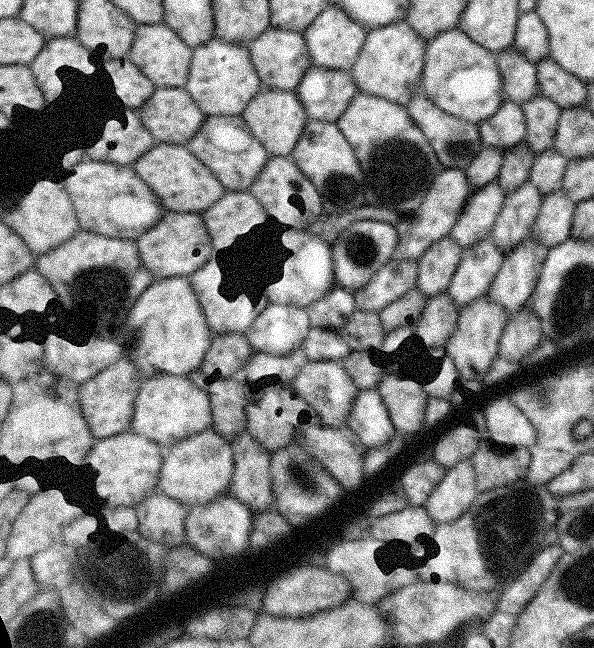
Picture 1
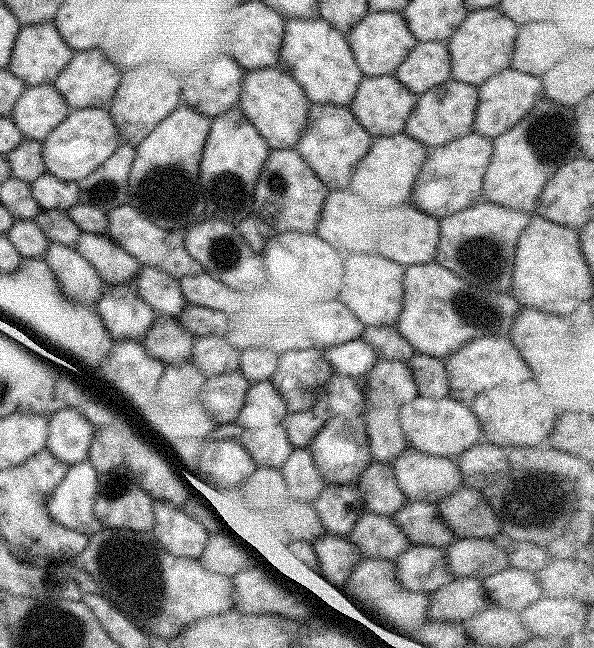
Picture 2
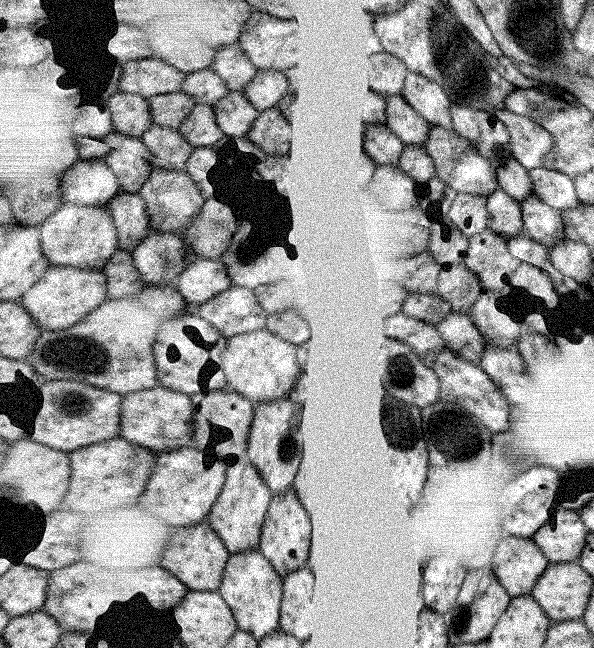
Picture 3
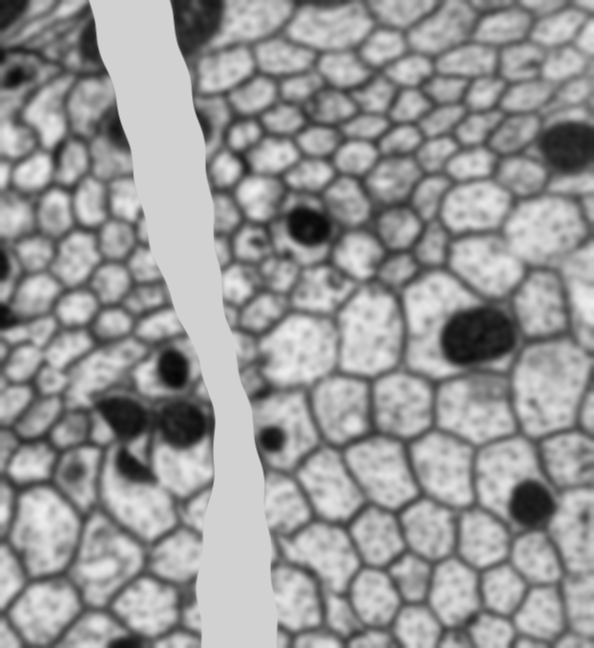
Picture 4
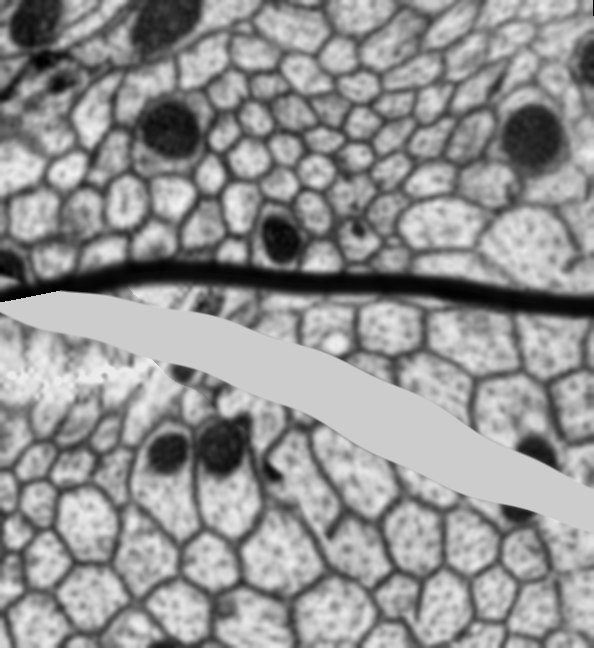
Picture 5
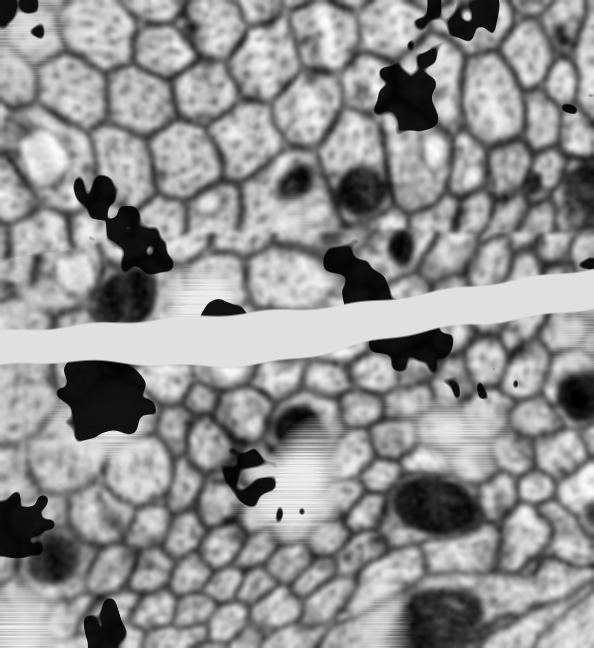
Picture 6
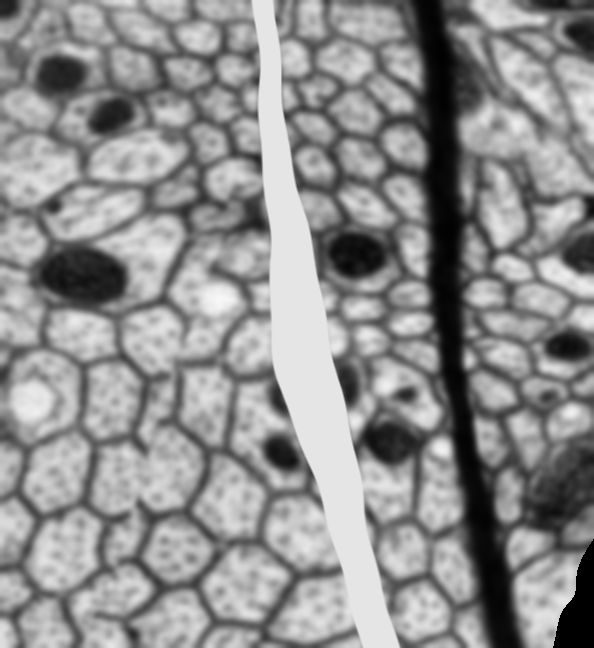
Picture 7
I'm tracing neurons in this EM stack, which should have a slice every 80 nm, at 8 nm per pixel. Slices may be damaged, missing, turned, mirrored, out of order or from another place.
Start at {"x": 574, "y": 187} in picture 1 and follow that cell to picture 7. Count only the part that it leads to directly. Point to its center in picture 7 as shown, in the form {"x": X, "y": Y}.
{"x": 570, "y": 419}

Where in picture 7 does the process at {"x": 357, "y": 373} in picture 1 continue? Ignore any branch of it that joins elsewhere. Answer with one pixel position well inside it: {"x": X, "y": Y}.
{"x": 411, "y": 294}

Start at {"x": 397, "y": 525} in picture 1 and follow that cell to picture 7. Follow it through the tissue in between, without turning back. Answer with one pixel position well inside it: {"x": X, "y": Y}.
{"x": 413, "y": 65}

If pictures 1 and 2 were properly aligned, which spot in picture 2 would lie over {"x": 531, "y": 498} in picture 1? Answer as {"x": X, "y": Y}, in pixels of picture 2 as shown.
{"x": 98, "y": 544}

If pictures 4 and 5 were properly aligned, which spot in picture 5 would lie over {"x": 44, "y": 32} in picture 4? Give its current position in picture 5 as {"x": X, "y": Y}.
{"x": 91, "y": 35}

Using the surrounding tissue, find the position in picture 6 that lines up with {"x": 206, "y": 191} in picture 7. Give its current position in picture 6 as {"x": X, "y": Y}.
{"x": 190, "y": 431}

